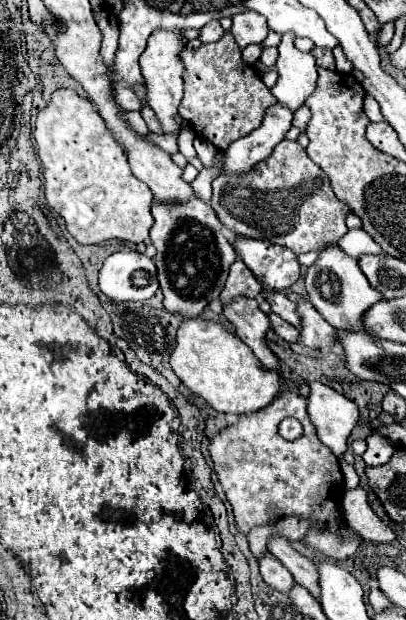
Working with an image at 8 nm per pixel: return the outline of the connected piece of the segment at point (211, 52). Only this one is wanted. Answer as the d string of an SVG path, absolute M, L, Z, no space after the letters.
M229 31L219 41L205 43L197 51L191 51L191 49L181 51L179 57L183 61L183 81L185 81L185 95L183 95L183 101L179 105L179 115L191 123L193 131L199 137L211 141L219 151L227 151L227 147L233 141L255 131L263 123L267 109L277 103L275 97L271 95L271 91L263 85L257 71L241 59L241 49Z

